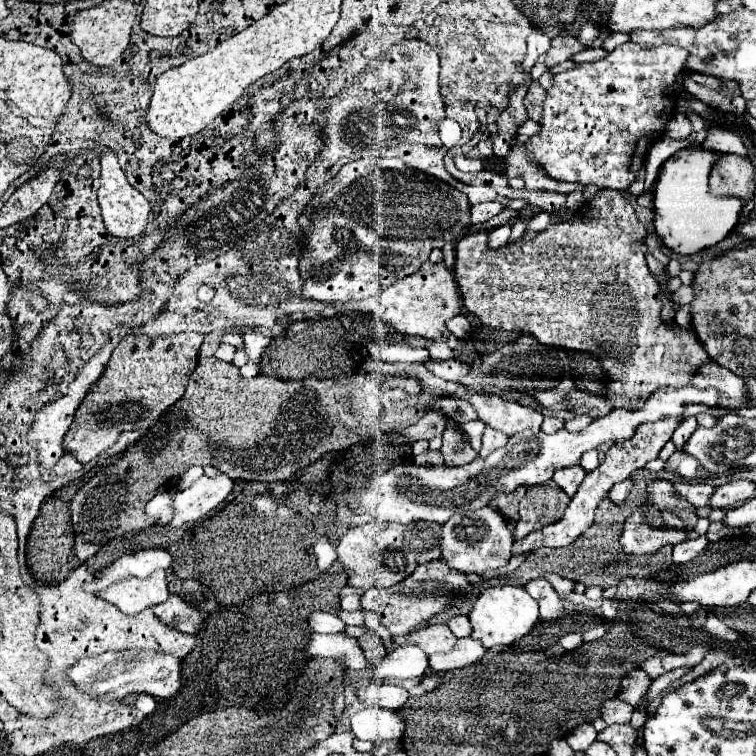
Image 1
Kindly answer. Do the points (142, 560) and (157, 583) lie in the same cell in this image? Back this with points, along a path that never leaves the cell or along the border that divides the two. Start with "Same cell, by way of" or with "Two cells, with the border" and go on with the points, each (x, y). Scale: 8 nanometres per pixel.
Two cells, with the border (98, 594), (98, 592), (102, 592), (102, 590), (109, 588), (128, 576), (147, 578), (158, 570), (169, 571)

